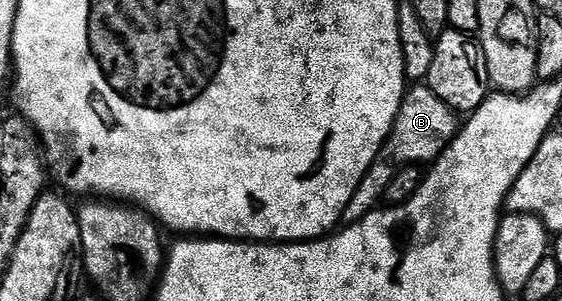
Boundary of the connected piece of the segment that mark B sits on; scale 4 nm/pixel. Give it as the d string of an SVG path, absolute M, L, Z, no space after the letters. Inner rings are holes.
M411 85L403 92L401 109L397 109L395 124L391 130L391 136L387 139L386 150L391 151L391 159L380 157L374 165L365 173L361 185L357 185L357 193L349 201L342 217L344 224L350 225L361 221L376 210L384 202L389 181L393 181L397 165L430 165L438 159L439 154L455 140L459 134L461 119L452 111L437 93L433 93L425 85ZM380 202L380 203L379 203Z

